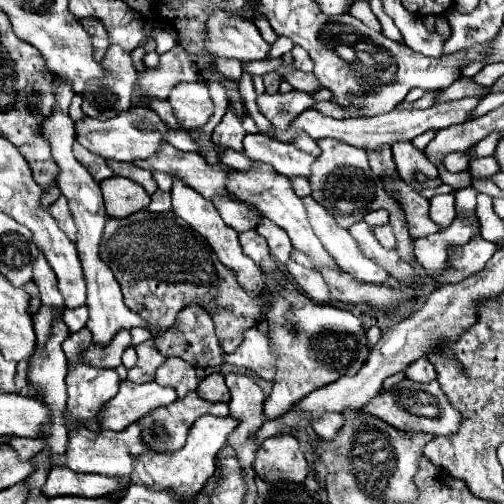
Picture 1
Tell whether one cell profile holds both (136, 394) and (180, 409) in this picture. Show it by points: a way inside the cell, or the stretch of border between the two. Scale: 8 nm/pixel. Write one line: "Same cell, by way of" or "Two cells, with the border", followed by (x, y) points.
Two cells, with the border (137, 423), (144, 415), (149, 415), (154, 409), (170, 405), (170, 403), (179, 398)

